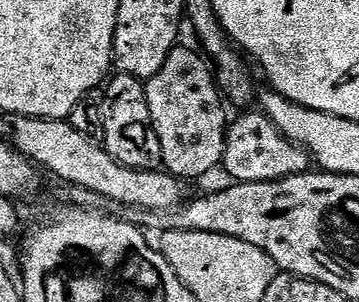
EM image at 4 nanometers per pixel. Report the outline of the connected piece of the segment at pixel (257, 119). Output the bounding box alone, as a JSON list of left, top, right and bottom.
[221,111,313,183]

